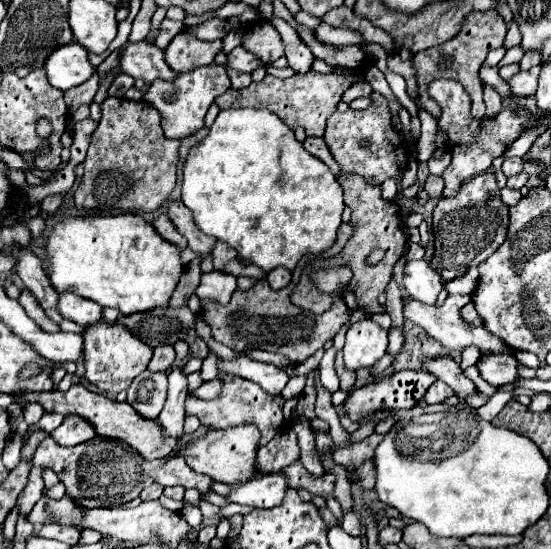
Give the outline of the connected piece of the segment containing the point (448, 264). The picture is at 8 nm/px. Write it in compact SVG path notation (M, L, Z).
M490 171L480 173L464 183L454 199L442 197L434 209L432 233L434 257L430 265L444 281L462 277L468 269L478 267L484 259L488 259L506 241L508 233L508 205L500 201L496 175Z

